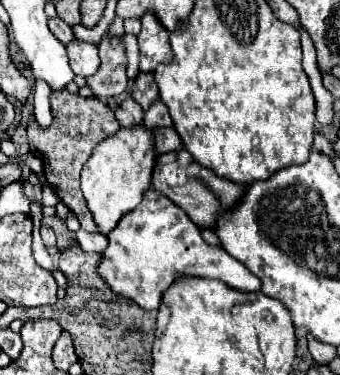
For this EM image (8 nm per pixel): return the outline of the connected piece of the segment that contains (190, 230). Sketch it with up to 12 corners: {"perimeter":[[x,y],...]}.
{"perimeter":[[145,192],[97,264],[113,294],[159,310],[179,274],[239,292],[261,280]]}

